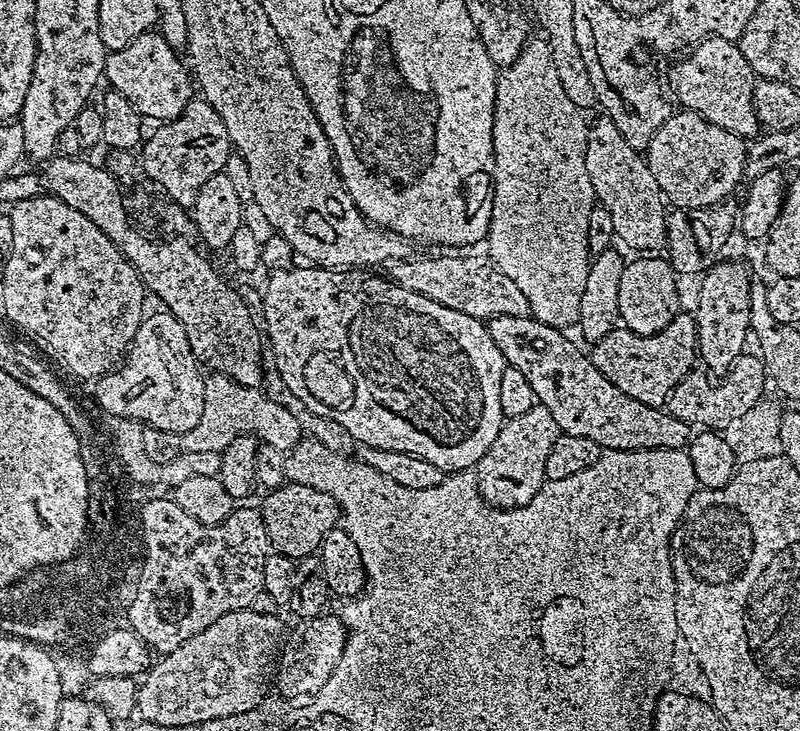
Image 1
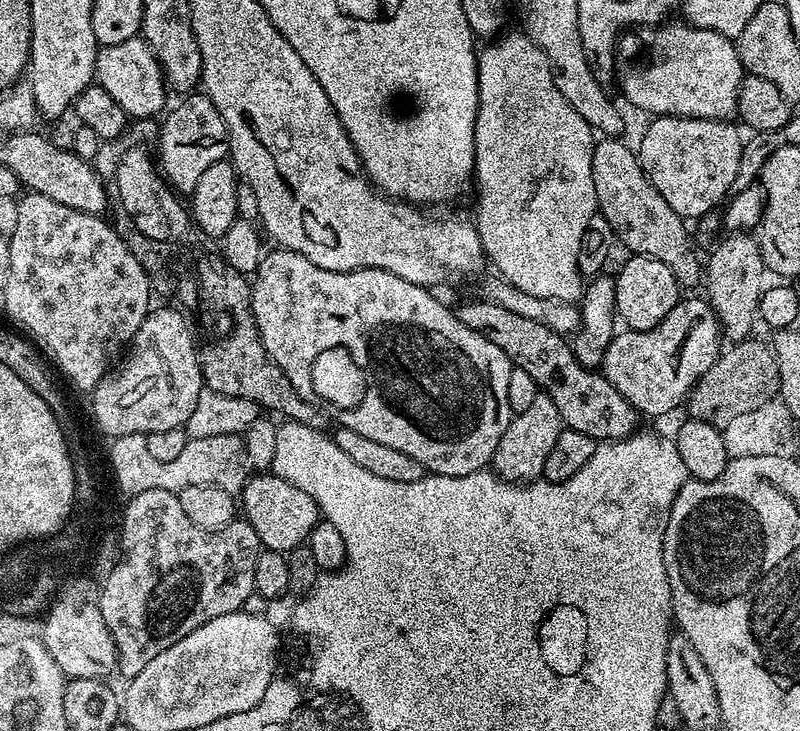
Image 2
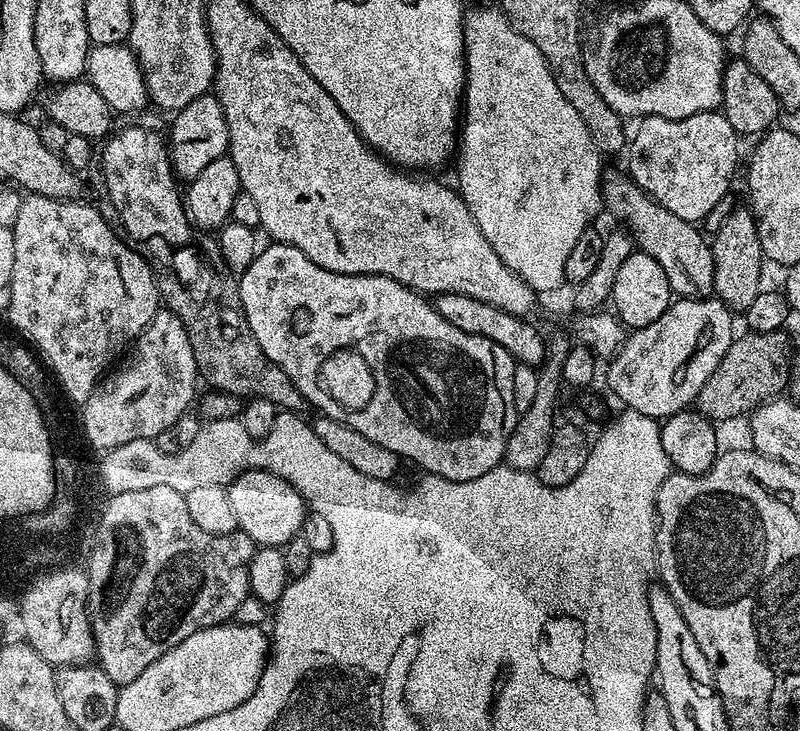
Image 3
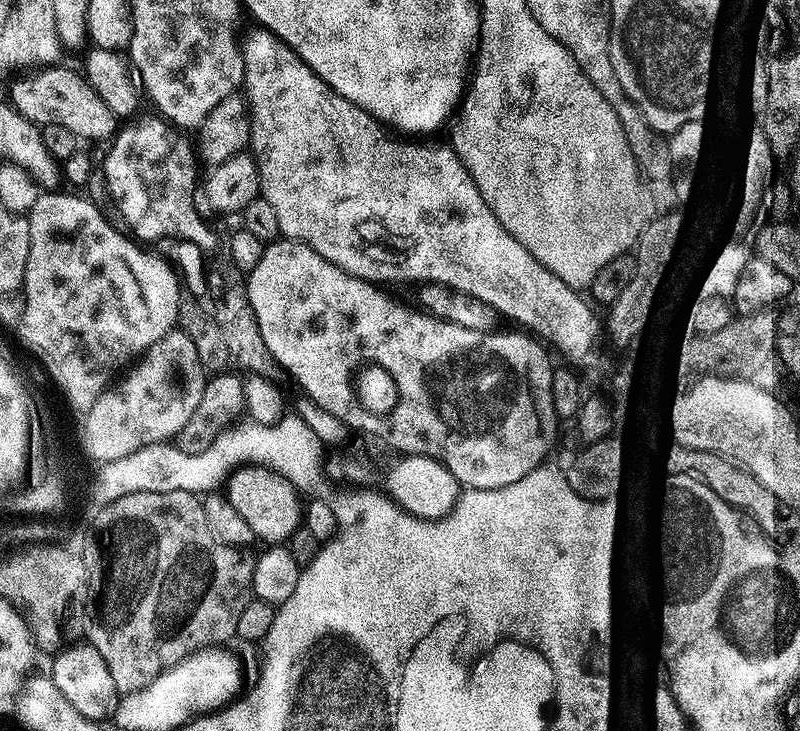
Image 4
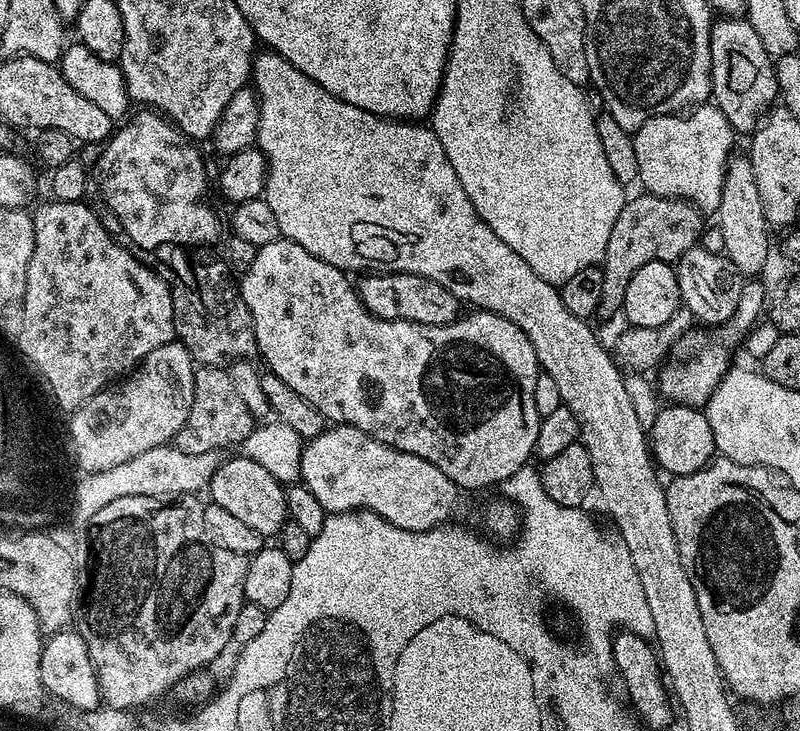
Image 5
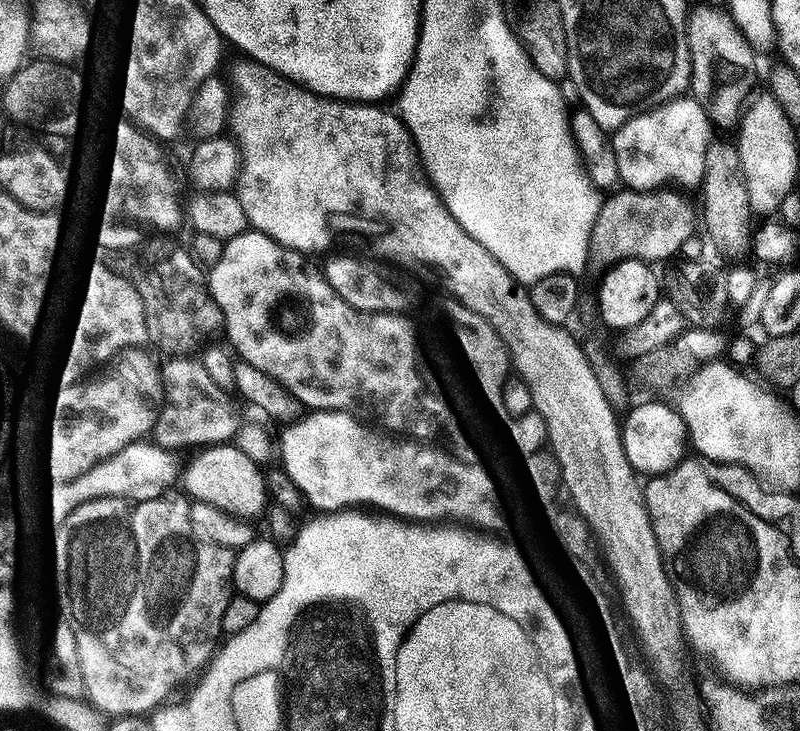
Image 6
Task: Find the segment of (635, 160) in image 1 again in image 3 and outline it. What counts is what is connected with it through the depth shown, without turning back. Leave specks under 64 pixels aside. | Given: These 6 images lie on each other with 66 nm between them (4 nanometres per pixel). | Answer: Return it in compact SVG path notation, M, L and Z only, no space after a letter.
M627 175L608 176L603 181L603 207L616 220L621 220L623 227L630 233L635 247L641 252L650 254L662 270L666 270L666 278L670 282L670 290L676 298L708 298L713 295L714 258L712 257L711 243L706 239L703 231L693 221L678 218L666 206L662 206L655 198L649 196L637 186Z

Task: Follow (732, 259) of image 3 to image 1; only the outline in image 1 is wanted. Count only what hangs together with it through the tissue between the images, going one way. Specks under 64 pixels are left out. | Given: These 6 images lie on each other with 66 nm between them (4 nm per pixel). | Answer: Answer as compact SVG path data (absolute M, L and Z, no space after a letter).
M722 260L711 266L700 282L698 300L693 311L699 338L697 353L703 365L705 362L704 366L713 375L721 376L743 355L746 340L750 338L752 278L740 263Z

